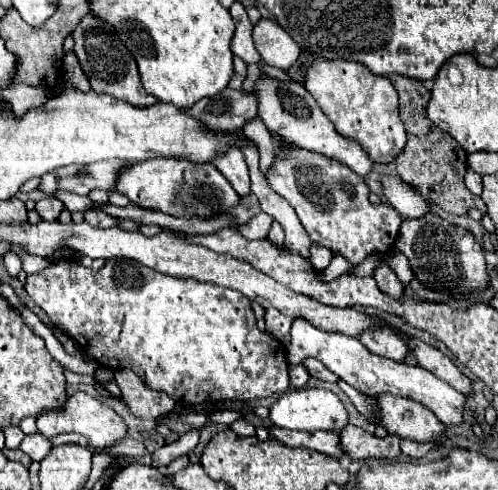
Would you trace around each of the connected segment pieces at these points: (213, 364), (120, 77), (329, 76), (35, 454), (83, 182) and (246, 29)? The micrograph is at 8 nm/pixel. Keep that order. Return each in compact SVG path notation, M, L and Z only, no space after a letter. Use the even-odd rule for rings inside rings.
M110 258L100 270L60 260L42 272L28 274L24 290L48 314L56 328L74 338L80 350L100 366L112 370L130 368L148 388L164 392L176 402L192 406L218 400L248 402L284 394L290 388L284 344L258 330L250 300L236 290L192 278L170 278L128 258Z
M88 12L78 22L78 26L72 30L72 38L74 38L74 54L78 56L80 66L82 66L84 74L88 76L88 80L92 84L92 90L110 94L110 96L114 96L118 100L124 100L128 104L142 106L142 108L156 102L156 98L142 88L136 60L128 52L124 42L114 34L112 26L106 26L104 20L94 18L94 14Z
M320 60L308 68L304 86L338 134L358 142L372 162L390 164L406 146L406 132L398 116L398 94L386 76L372 74L358 62Z
M32 434L32 436L24 436L22 444L20 444L20 450L26 452L32 460L36 462L42 462L50 450L52 450L52 444L48 438L44 438L42 434Z
M102 160L94 164L70 164L62 166L46 176L42 176L42 182L38 186L40 192L52 194L56 190L76 192L86 196L94 188L102 188L106 192L114 192L116 172L130 166L122 160Z
M234 2L232 8L230 8L230 14L232 14L232 20L236 24L236 32L234 32L234 38L232 38L234 56L242 58L246 64L258 64L260 62L260 54L254 48L252 24L250 24L250 20L246 16L244 6L240 2Z

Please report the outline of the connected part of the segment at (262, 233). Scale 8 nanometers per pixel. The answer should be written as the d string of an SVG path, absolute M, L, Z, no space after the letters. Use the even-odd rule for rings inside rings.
M260 212L250 222L242 224L242 236L250 238L250 240L262 240L268 236L270 224L272 224L272 218L266 212Z

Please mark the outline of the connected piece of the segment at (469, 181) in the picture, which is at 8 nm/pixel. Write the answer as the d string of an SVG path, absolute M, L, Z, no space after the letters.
M468 170L466 172L466 186L474 194L482 194L482 176L476 174L476 172L472 172L472 170Z

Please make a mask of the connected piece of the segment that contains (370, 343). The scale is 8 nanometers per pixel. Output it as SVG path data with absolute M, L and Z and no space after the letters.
M388 328L370 332L370 334L364 332L364 334L360 336L360 342L362 342L370 352L374 352L376 356L390 358L390 360L394 360L394 362L404 362L406 354L408 354L406 342L404 342L394 330L388 330Z

